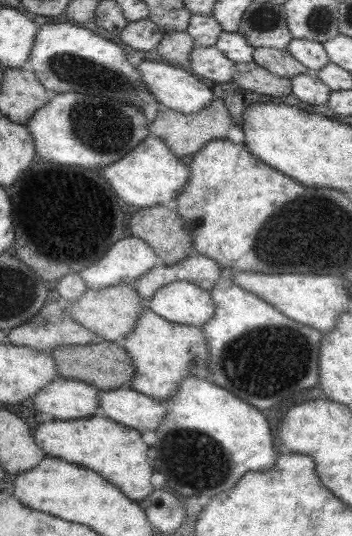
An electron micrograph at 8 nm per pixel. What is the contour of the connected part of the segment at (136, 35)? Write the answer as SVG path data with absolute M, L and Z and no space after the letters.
M147 17L138 21L127 22L119 33L122 46L138 51L150 51L163 38L164 31Z

